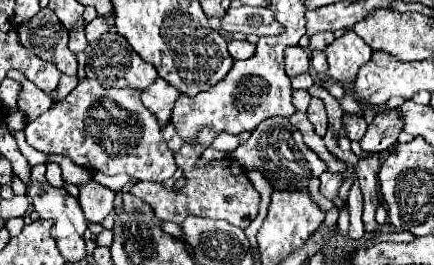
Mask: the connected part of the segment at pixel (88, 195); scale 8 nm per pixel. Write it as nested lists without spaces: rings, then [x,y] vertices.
[[[94,180],[86,184],[78,184],[78,188],[80,188],[78,202],[84,210],[84,216],[90,222],[100,222],[114,210],[114,192],[110,188]]]

